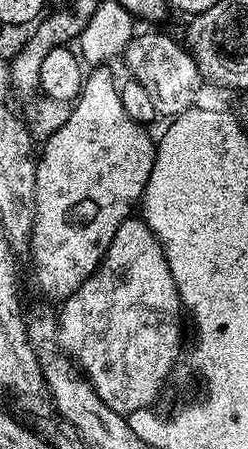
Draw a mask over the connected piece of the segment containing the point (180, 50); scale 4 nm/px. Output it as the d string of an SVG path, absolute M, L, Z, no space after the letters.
M134 33L127 44L123 63L130 70L132 81L143 84L157 105L158 115L172 120L183 111L189 110L198 101L197 89L203 86L203 79L192 54L180 41L176 42L169 34Z

